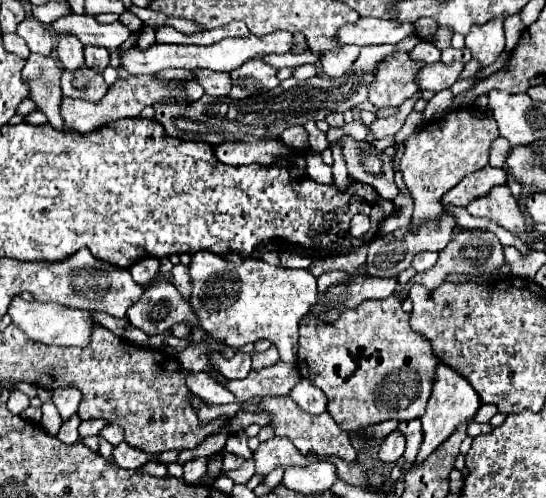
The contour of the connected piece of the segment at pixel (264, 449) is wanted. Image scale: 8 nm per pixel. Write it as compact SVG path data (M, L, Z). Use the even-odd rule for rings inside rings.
M279 438L261 442L259 448L253 452L253 458L257 474L263 476L268 475L277 464L283 464L287 468L287 466L307 466L317 460L315 456L303 456L301 452L297 452L291 440L279 440Z

